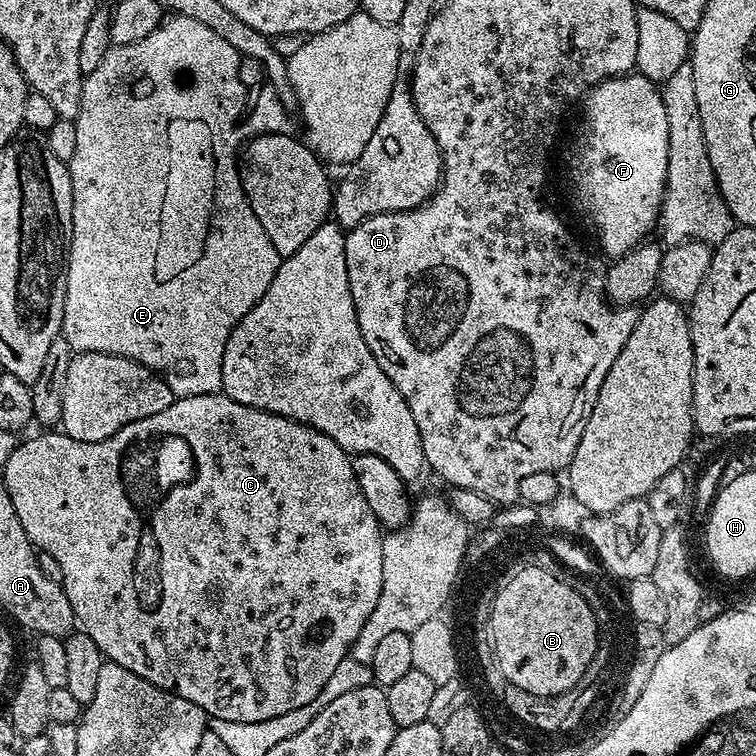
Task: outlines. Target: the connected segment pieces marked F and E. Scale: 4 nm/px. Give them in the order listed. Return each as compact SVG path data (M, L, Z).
M625 74L622 76L609 76L598 84L593 84L583 97L584 125L580 128L580 141L572 148L572 169L568 172L568 180L572 183L572 200L582 215L588 216L592 228L596 231L596 240L600 243L602 251L608 258L619 258L627 252L632 252L638 245L649 239L648 231L657 227L662 216L662 205L664 203L664 188L668 184L668 123L666 122L666 106L661 89L653 81L641 74Z
M173 15L171 18L165 19L164 23L158 26L158 30L154 30L154 34L146 34L146 38L142 38L142 42L117 44L109 48L106 58L102 58L102 62L98 62L98 66L93 72L85 75L84 85L82 86L82 98L80 99L80 109L75 119L77 149L74 150L72 160L67 162L70 182L72 183L72 243L68 245L68 263L66 265L68 277L66 278L66 290L64 291L64 317L62 318L62 326L60 327L61 333L66 338L66 342L70 342L70 346L76 352L109 352L115 356L130 358L134 362L146 366L151 372L157 372L166 382L166 386L170 386L172 395L176 398L181 396L210 396L221 391L222 354L226 346L226 338L230 338L232 327L246 314L250 314L250 310L259 302L262 294L266 294L266 290L270 290L270 282L274 282L276 271L282 259L278 254L278 250L274 250L274 242L270 242L270 234L266 234L262 222L258 222L258 214L254 214L254 210L248 201L248 195L244 193L244 181L242 179L241 169L238 167L238 157L241 155L242 149L247 145L248 141L253 140L256 136L283 133L285 131L284 123L287 122L287 114L289 113L286 111L284 104L279 100L277 92L272 87L261 87L259 91L253 94L240 81L238 78L240 57L241 55L236 52L235 48L230 46L229 42L226 42L221 35L214 34L202 22L194 22L194 18Z

